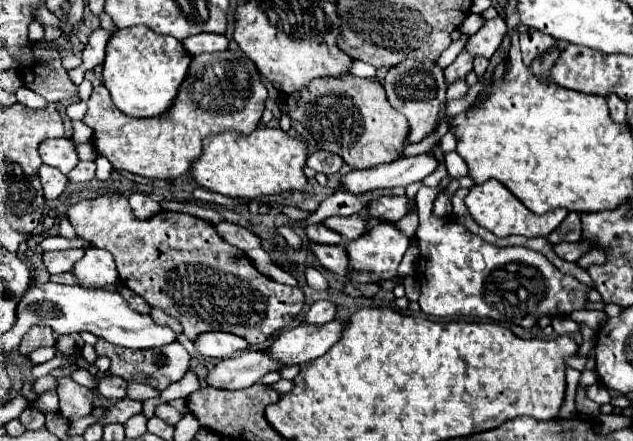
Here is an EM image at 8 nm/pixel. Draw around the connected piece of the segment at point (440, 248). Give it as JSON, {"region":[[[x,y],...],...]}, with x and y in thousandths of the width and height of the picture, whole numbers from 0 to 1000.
{"region":[[[701,401],[692,424],[664,424],[657,438],[657,469],[664,510],[657,524],[660,560],[664,560],[664,596],[660,596],[660,642],[667,651],[664,664],[664,701],[673,714],[686,719],[739,719],[739,723],[777,723],[790,732],[809,732],[821,741],[840,741],[847,737],[850,719],[859,714],[897,714],[907,701],[923,701],[926,687],[926,660],[932,651],[913,642],[907,628],[885,619],[856,574],[831,565],[831,560],[784,560],[768,546],[761,546],[755,533],[742,528],[733,510],[717,501],[714,492],[689,492],[682,483],[682,456],[689,451],[689,438],[695,438],[698,424],[705,424],[711,410]]]}

